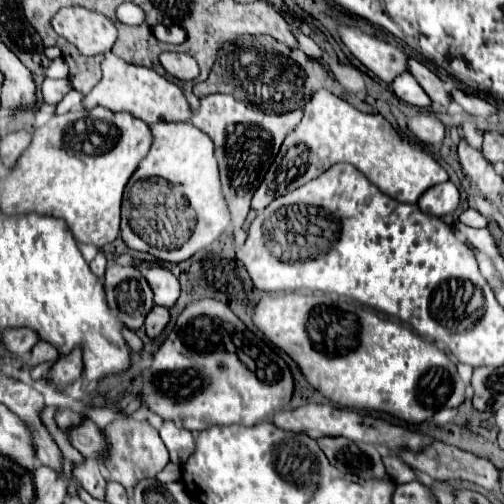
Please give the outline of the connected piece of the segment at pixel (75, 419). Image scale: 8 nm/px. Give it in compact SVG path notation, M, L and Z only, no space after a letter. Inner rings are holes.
M58 409L58 413L56 413L56 421L58 421L58 425L60 425L60 429L66 429L68 425L78 425L80 421L82 421L82 415L80 413L76 413L76 411L72 411L72 409Z

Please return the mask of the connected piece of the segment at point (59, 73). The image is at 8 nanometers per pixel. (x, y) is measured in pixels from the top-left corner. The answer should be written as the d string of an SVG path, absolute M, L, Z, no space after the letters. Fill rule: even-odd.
M58 57L50 63L50 67L46 69L46 77L50 77L50 79L66 79L68 77L68 65L62 61L62 57Z

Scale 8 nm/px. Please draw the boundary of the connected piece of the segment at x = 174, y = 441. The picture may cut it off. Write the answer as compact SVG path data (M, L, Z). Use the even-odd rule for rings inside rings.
M164 421L162 429L160 429L160 437L170 451L170 461L176 465L182 465L196 449L194 433L184 427L178 427L172 421Z

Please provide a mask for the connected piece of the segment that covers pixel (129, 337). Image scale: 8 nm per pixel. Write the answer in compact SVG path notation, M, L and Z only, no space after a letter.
M125 325L122 328L123 337L133 352L140 352L143 349L143 342L137 334L129 330Z

